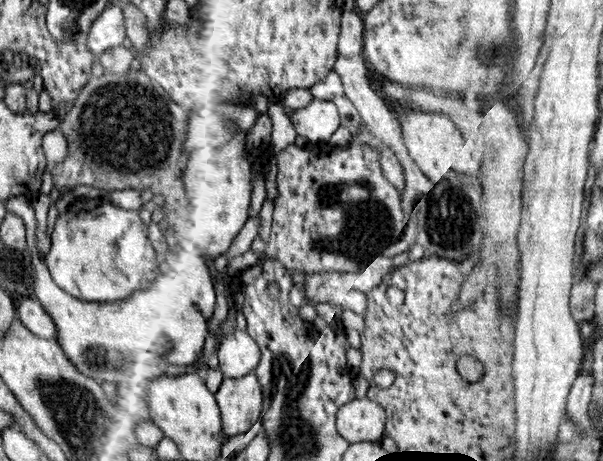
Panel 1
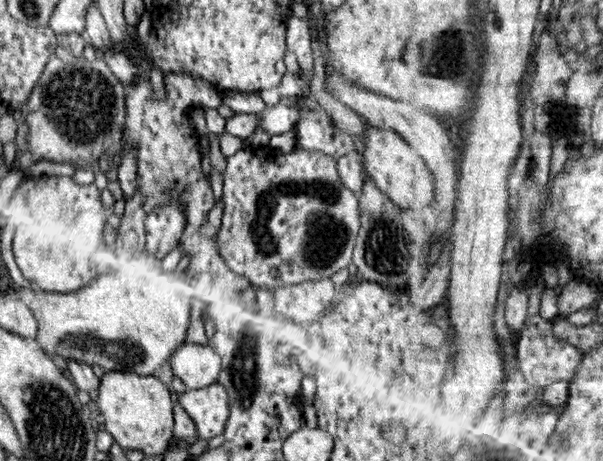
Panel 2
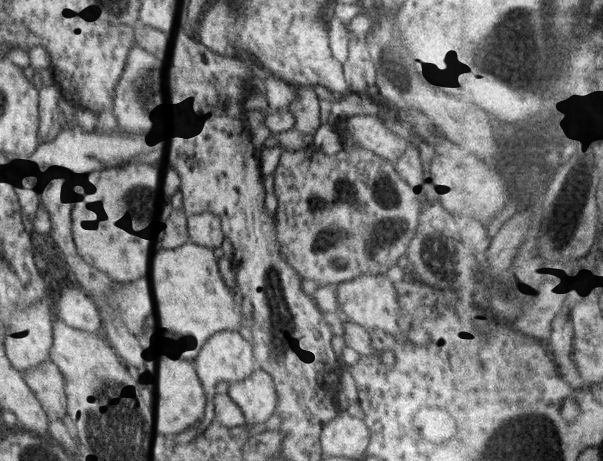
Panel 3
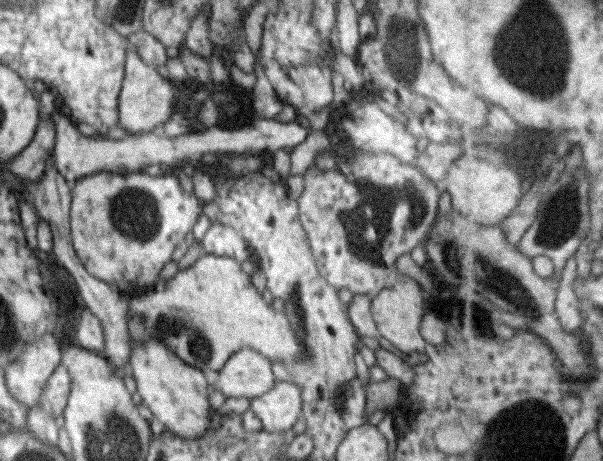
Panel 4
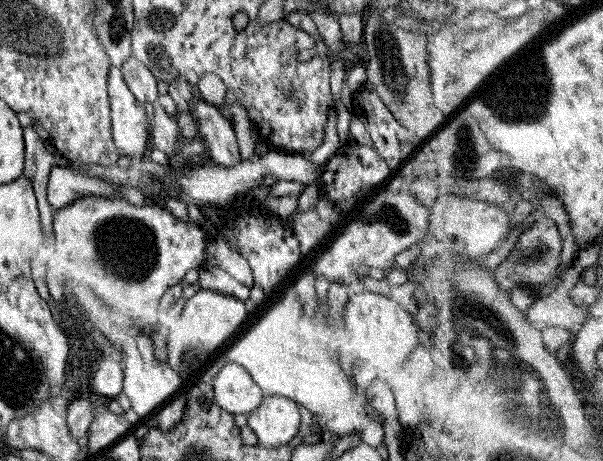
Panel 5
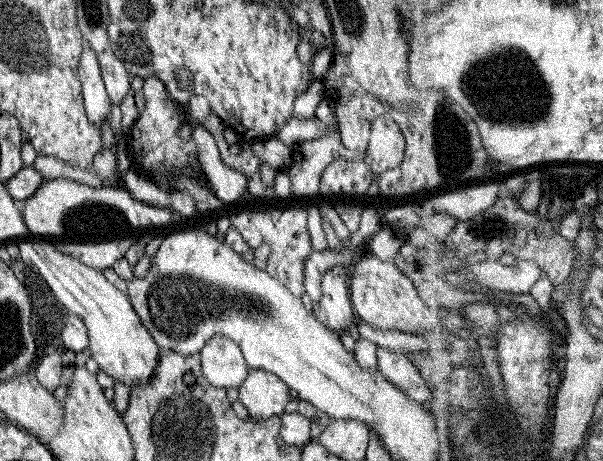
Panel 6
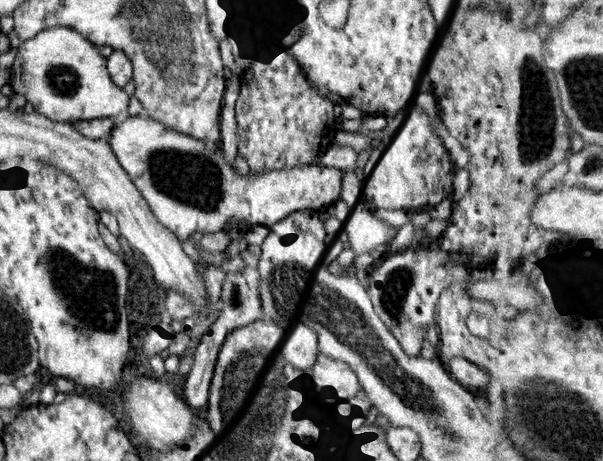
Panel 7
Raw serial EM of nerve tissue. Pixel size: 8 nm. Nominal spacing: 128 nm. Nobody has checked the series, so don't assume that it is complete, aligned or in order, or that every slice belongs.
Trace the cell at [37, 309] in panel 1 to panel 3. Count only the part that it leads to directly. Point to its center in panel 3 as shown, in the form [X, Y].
[75, 308]

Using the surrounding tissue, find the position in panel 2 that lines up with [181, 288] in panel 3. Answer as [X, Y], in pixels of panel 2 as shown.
[155, 302]

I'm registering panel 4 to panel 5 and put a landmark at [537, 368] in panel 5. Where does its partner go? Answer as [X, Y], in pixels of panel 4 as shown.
[557, 343]

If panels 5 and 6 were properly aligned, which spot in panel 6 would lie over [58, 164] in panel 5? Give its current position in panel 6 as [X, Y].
[27, 158]

